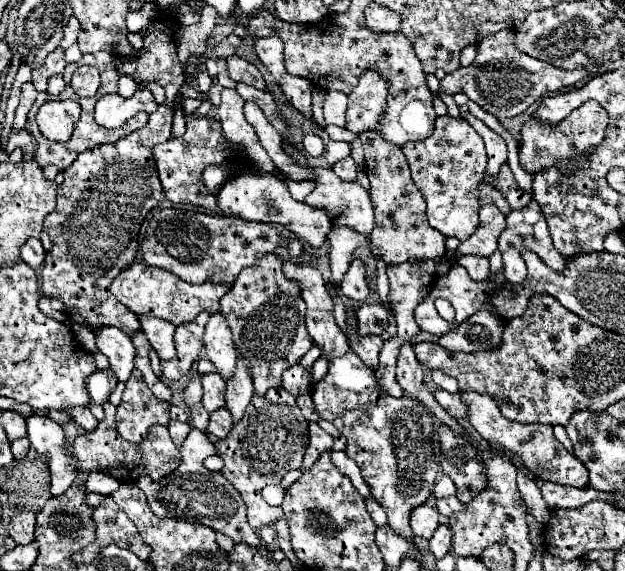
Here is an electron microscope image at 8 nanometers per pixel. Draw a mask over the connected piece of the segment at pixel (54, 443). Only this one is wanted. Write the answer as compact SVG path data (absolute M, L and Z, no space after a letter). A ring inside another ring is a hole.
M28 417L28 439L32 447L46 455L50 465L50 493L64 495L76 479L76 461L66 449L66 435L62 427L46 417Z

